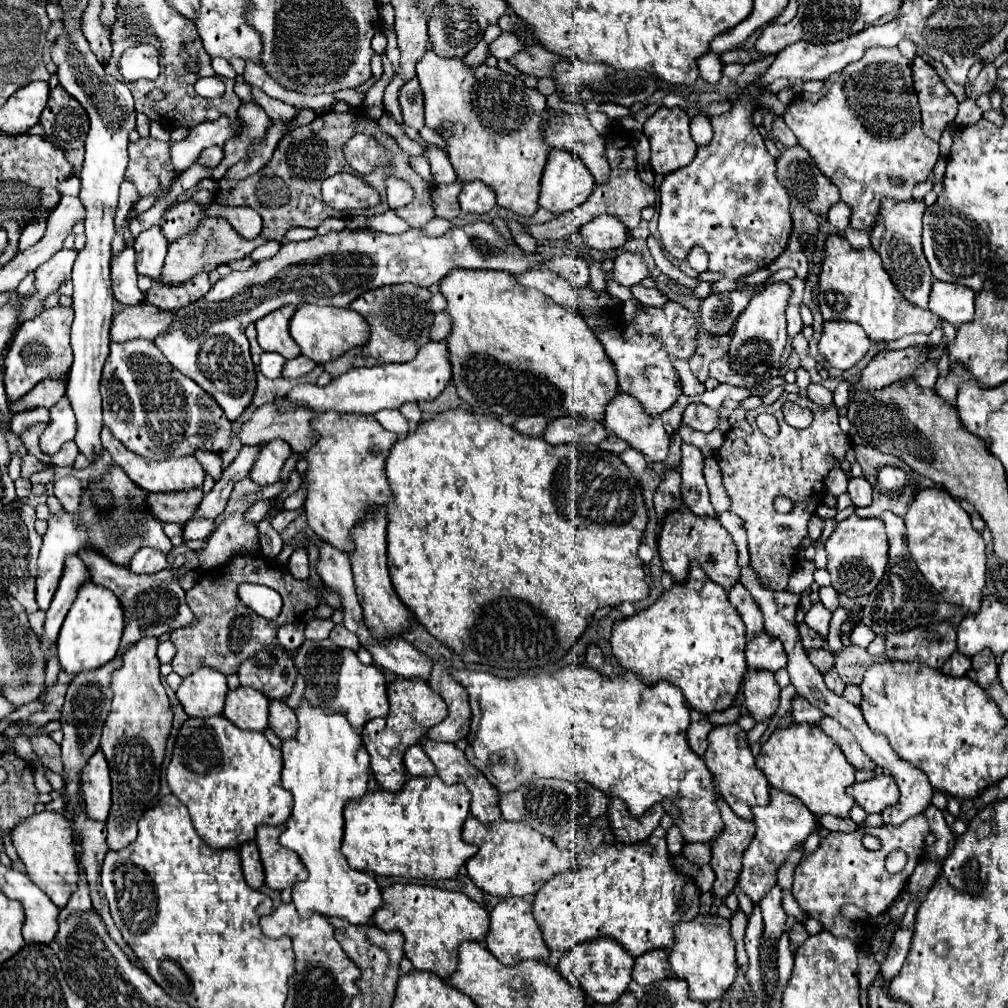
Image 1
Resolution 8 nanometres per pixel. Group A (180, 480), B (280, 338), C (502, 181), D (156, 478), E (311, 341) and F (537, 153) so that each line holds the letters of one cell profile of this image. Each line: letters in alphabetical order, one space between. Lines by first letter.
A D
B
C F
E

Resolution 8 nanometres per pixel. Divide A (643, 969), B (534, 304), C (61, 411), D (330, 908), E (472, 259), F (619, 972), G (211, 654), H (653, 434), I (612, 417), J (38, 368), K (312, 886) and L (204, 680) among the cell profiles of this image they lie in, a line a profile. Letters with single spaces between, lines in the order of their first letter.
A
B
C
D K
E
F
G
H I
J
L

